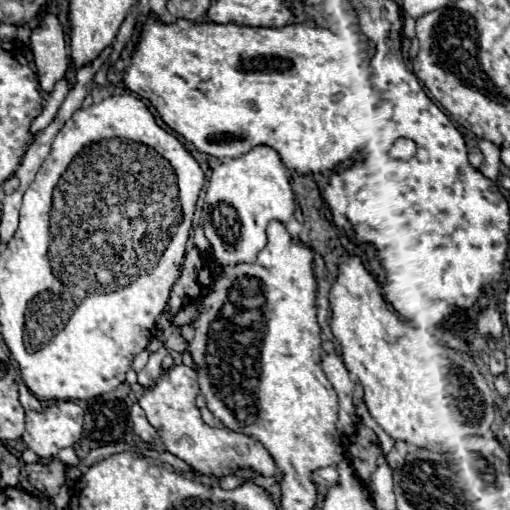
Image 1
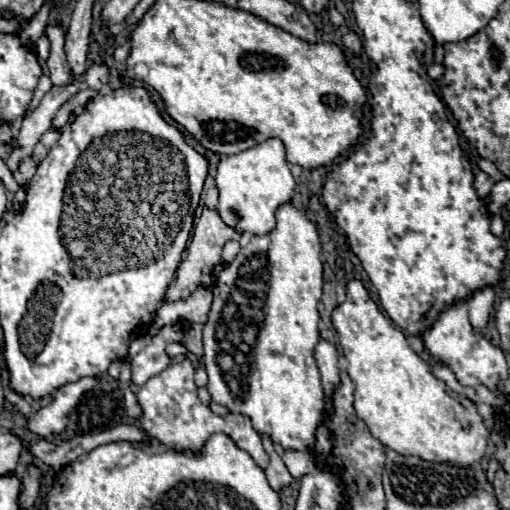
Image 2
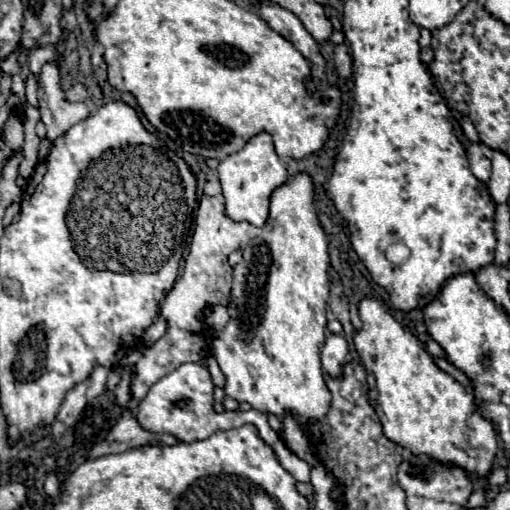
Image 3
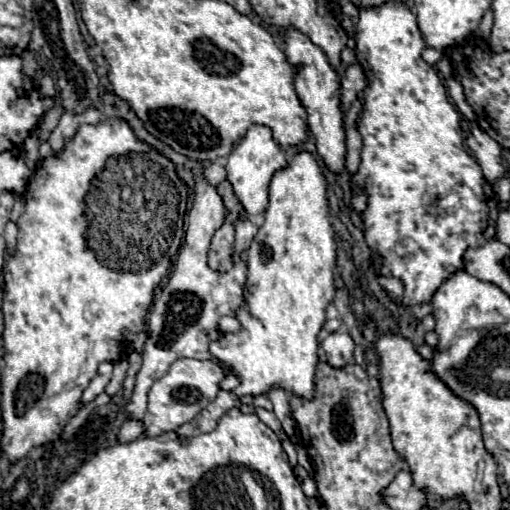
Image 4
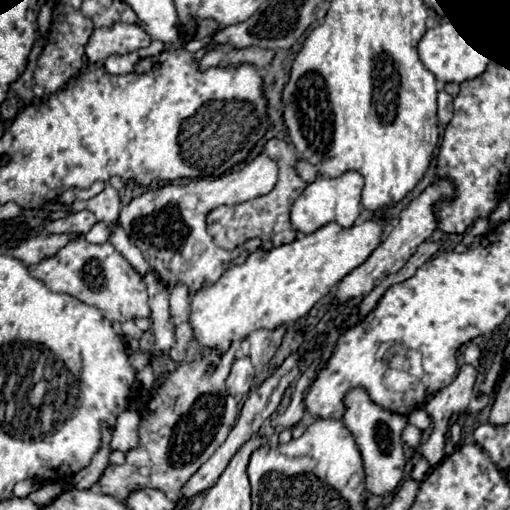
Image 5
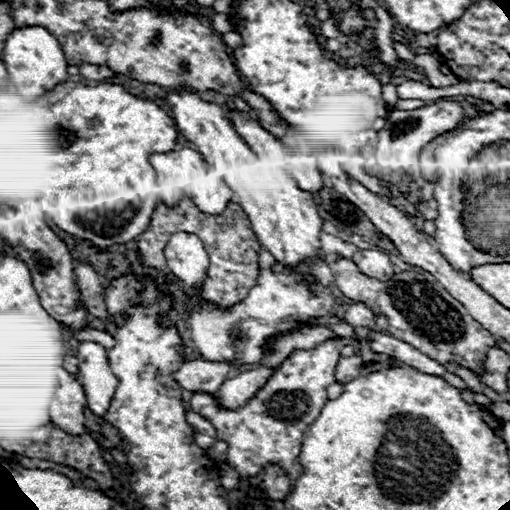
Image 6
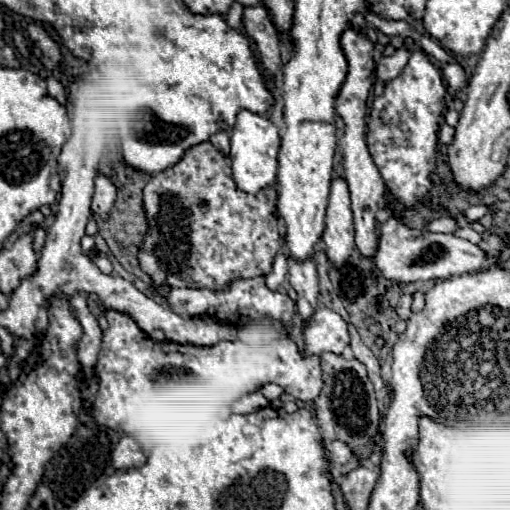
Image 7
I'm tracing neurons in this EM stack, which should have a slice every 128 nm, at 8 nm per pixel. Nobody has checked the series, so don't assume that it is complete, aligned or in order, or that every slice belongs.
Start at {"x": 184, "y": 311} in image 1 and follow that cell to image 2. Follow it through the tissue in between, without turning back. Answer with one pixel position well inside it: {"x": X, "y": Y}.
{"x": 193, "y": 310}

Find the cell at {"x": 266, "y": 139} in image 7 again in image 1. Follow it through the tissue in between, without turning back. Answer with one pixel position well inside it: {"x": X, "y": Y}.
{"x": 246, "y": 194}

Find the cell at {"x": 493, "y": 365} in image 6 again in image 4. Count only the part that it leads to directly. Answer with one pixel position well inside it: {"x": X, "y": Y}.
{"x": 402, "y": 496}

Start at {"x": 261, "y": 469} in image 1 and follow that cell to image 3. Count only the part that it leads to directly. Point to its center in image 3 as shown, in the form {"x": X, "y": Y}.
{"x": 181, "y": 405}

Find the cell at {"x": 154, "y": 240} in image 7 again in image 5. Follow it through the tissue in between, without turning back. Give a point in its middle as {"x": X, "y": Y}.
{"x": 267, "y": 218}

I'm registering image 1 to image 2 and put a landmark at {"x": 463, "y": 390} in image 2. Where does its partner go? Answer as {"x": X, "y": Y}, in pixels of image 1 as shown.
{"x": 467, "y": 374}

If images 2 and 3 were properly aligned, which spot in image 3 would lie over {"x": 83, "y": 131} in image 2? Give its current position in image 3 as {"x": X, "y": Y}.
{"x": 72, "y": 141}

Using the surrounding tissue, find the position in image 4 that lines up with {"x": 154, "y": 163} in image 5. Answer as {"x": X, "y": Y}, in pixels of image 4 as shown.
{"x": 125, "y": 287}

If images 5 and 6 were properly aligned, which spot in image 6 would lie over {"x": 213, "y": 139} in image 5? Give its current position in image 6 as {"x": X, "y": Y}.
{"x": 150, "y": 295}

